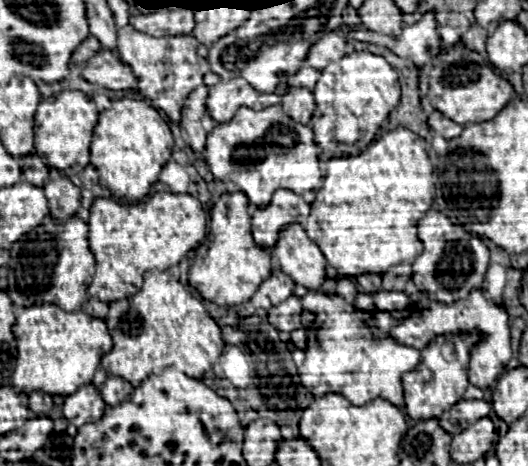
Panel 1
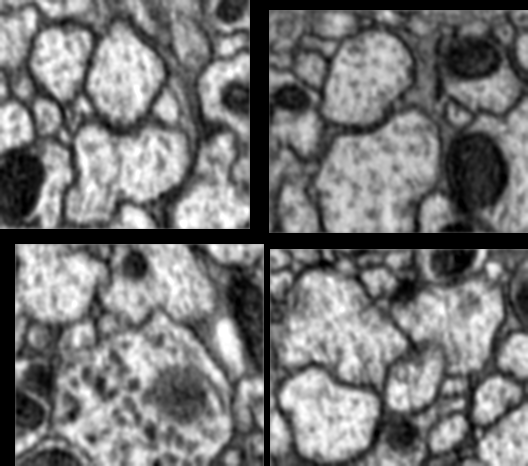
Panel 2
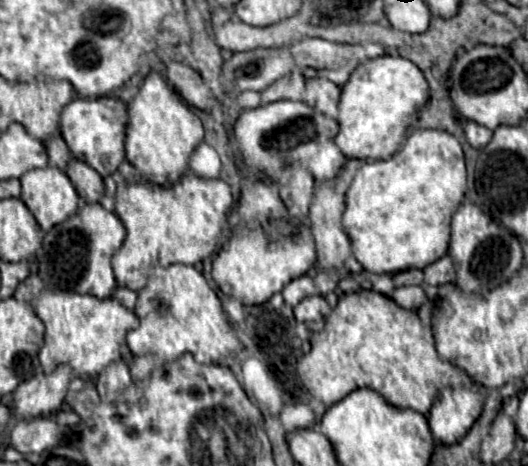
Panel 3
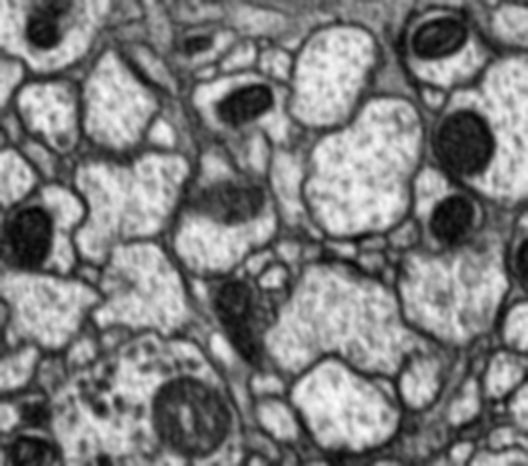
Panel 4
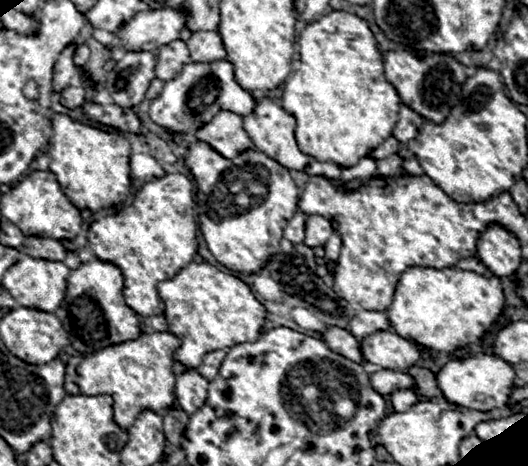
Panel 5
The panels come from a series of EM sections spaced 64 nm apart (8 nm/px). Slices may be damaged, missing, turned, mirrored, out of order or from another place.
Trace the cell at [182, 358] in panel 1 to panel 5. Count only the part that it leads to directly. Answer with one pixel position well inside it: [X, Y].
[205, 309]

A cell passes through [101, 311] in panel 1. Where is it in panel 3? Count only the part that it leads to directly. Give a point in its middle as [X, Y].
[124, 296]

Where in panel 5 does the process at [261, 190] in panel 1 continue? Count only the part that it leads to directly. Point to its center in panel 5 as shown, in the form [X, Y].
[189, 101]

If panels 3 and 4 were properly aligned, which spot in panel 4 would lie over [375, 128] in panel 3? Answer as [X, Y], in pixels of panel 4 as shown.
[331, 96]

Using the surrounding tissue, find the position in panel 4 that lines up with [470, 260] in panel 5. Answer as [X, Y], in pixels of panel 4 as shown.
[388, 381]

